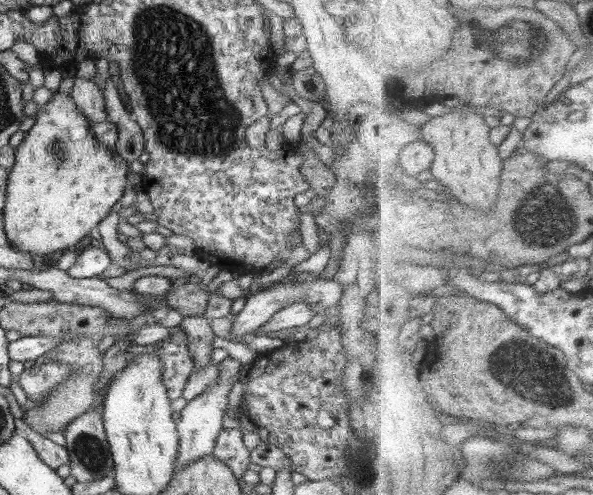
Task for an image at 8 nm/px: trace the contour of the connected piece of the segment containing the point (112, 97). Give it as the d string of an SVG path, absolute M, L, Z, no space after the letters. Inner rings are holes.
M111 77L107 79L103 96L108 120L115 124L117 129L114 151L123 160L129 162L137 160L145 151L143 133L131 113L125 109Z

